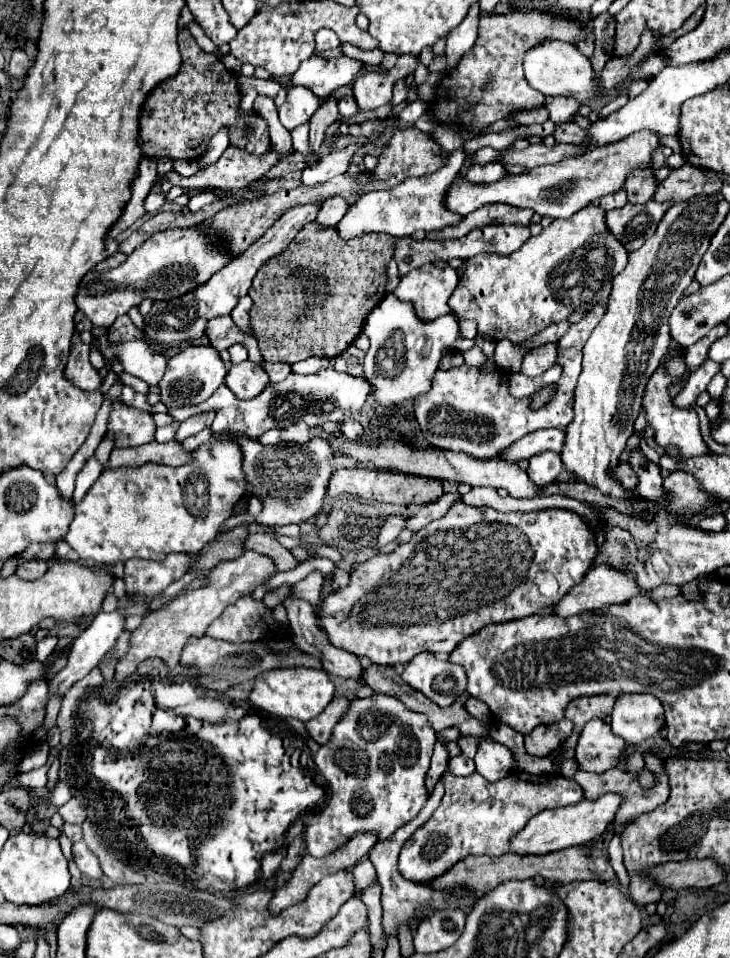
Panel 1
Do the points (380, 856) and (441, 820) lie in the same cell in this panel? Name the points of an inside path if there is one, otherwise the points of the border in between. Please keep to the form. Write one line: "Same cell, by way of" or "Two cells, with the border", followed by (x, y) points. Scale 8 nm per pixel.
Two cells, with the border (402, 876), (398, 869), (398, 857), (403, 844), (427, 820), (431, 819), (433, 812), (439, 807), (444, 793)

